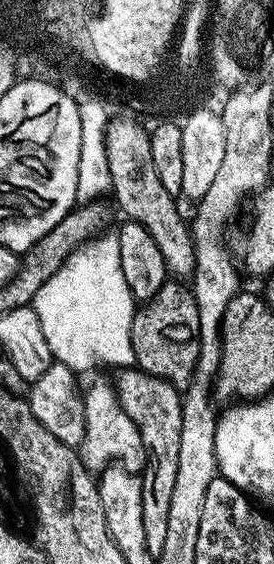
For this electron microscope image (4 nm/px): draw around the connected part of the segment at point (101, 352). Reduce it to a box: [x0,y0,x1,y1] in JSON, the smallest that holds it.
[32,248,136,374]

